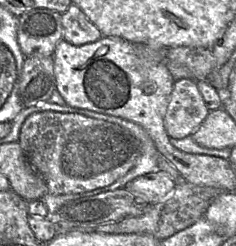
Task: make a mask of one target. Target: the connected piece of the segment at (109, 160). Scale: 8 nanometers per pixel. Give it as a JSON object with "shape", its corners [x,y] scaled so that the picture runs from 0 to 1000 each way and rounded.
{"shape":[[[178,451],[102,492],[76,577],[123,663],[191,736],[199,785],[271,793],[432,764],[576,667],[597,614],[627,598],[636,553],[559,492],[466,467],[453,488],[487,500],[326,459]]]}

